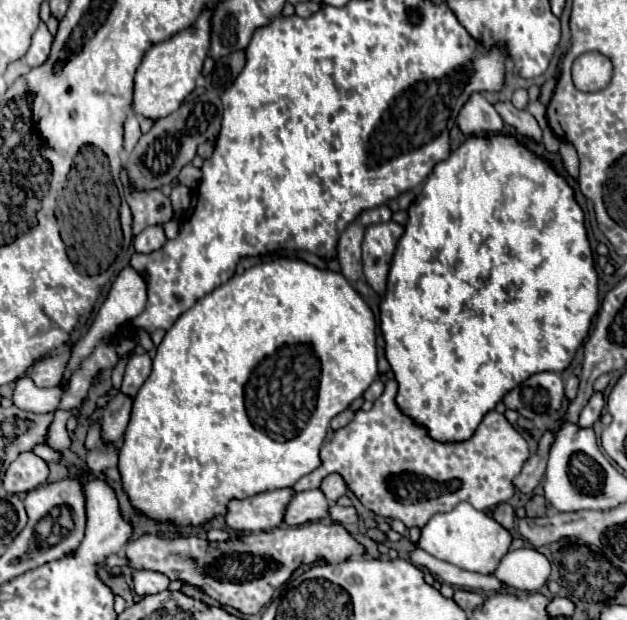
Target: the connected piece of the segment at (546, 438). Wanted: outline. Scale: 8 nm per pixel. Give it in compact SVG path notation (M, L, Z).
M548 430L548 432L540 438L538 454L530 456L530 460L524 464L522 472L516 476L514 486L520 486L520 488L522 488L522 492L532 492L532 490L534 490L534 486L538 486L540 478L544 476L546 462L548 462L548 450L550 450L552 440L554 440L554 436L552 436L552 432Z

